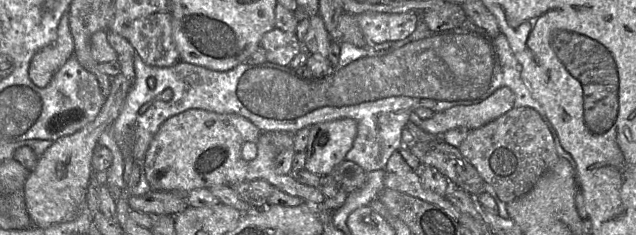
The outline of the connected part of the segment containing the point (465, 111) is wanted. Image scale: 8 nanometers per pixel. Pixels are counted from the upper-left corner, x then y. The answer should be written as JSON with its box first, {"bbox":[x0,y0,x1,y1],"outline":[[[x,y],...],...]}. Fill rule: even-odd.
{"bbox":[419,87,513,136],"outline":[[[501,87],[476,104],[454,106],[434,113],[432,117],[421,120],[419,127],[437,136],[454,128],[473,130],[503,115],[513,106],[513,92],[508,87]]]}

